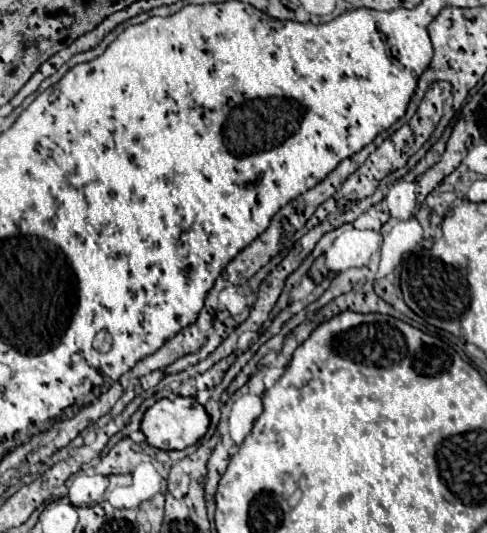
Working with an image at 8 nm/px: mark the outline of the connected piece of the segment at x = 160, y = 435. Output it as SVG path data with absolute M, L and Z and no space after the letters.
M174 397L174 399L160 399L156 401L142 419L142 433L146 435L146 441L158 449L186 449L194 445L198 439L202 439L208 431L210 415L206 409L192 397Z

